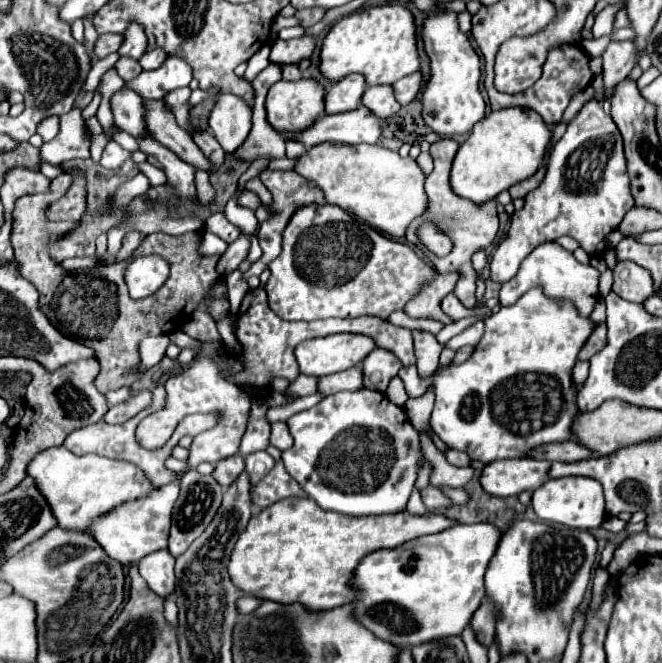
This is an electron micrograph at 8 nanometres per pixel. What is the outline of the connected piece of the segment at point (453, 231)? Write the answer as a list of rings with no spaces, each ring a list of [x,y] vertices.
[[[442,139],[430,147],[430,155],[434,157],[434,171],[426,177],[426,195],[430,199],[430,209],[422,219],[433,220],[440,231],[443,231],[452,241],[452,251],[444,257],[438,257],[434,253],[426,253],[428,259],[434,263],[438,273],[448,273],[448,271],[458,271],[460,279],[456,283],[456,297],[464,307],[476,307],[476,279],[478,273],[472,267],[472,255],[476,251],[486,249],[492,245],[496,233],[498,233],[498,215],[496,215],[496,201],[488,201],[484,205],[474,205],[472,201],[466,201],[458,195],[452,193],[450,189],[450,169],[452,169],[452,159],[458,151],[458,141],[456,139]]]

